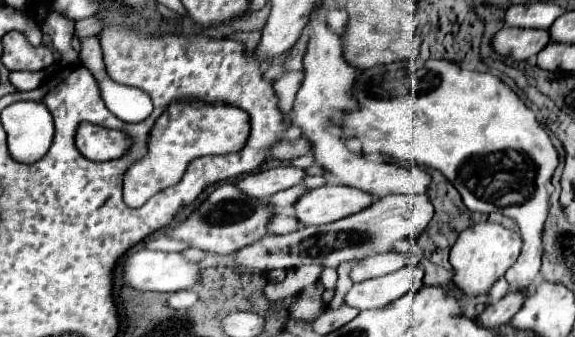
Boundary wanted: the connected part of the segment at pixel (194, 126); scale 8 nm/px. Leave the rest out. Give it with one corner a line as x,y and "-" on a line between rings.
172,101
152,129
148,155
134,163
124,177
124,203
130,207
142,207
158,191
176,185
182,179
186,165
196,157
242,151
248,141
248,133
250,119
240,107
226,103

